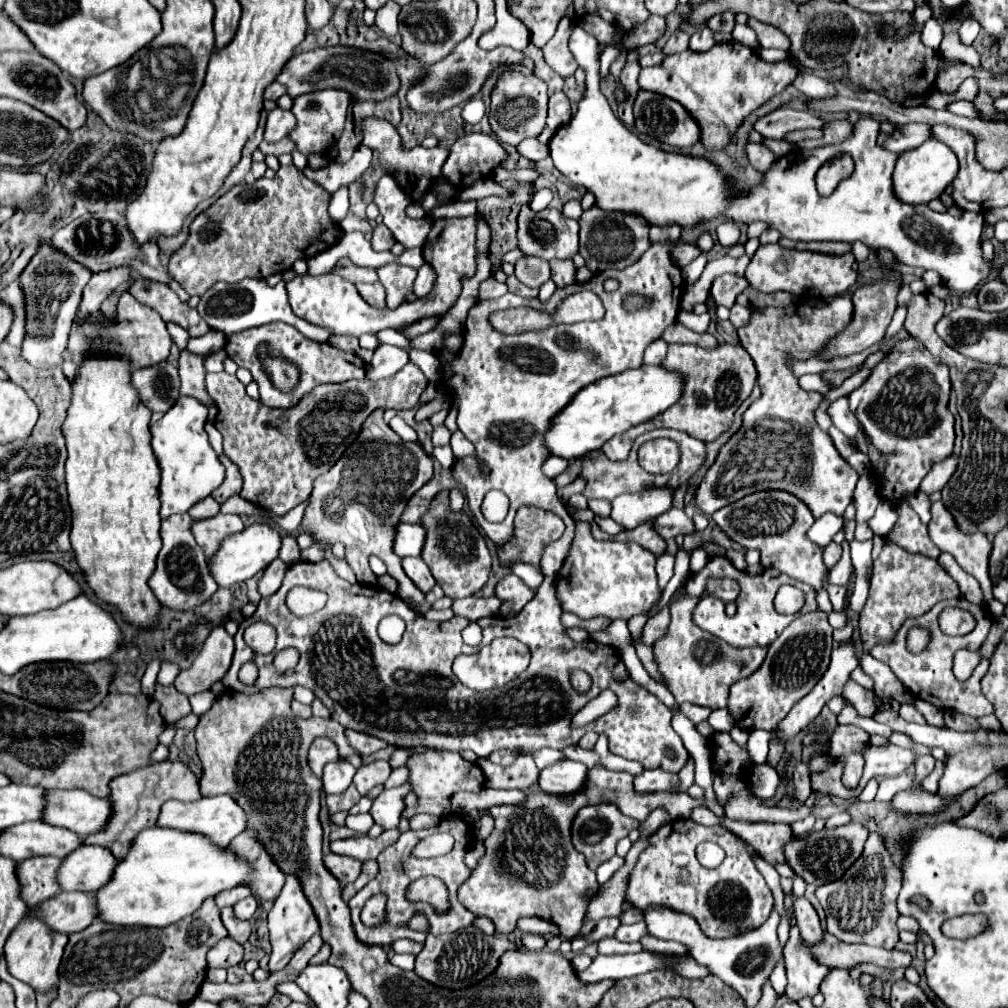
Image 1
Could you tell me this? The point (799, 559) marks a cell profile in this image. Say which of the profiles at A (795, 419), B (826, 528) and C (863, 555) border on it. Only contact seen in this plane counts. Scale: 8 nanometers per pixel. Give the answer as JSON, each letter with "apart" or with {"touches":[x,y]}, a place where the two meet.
{"A":{"touches":[770,490]},"B":{"touches":[809,539]},"C":"apart"}

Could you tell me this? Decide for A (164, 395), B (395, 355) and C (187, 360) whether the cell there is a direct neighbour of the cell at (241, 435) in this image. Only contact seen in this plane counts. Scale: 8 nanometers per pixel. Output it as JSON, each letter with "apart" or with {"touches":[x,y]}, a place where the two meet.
{"A":"apart","B":{"touches":[390,376]},"C":{"touches":[206,389]}}

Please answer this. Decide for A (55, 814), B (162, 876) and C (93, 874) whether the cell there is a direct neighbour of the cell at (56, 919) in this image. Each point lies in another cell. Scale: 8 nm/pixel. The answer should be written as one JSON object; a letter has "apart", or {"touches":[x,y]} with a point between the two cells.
{"A":"apart","B":{"touches":[95,907]},"C":{"touches":[79,890]}}

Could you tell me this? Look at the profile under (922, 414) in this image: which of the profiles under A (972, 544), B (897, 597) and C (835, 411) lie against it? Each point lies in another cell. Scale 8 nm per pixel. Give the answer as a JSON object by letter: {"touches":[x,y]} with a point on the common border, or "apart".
{"A":{"touches":[931,540]},"B":{"touches":[913,552]},"C":{"touches":[853,413]}}

